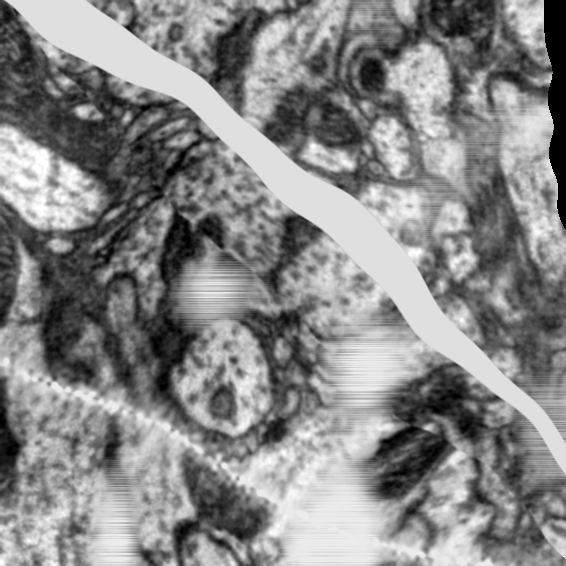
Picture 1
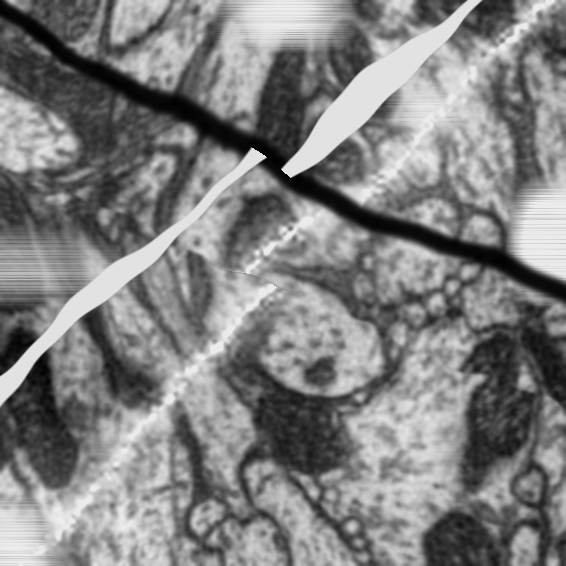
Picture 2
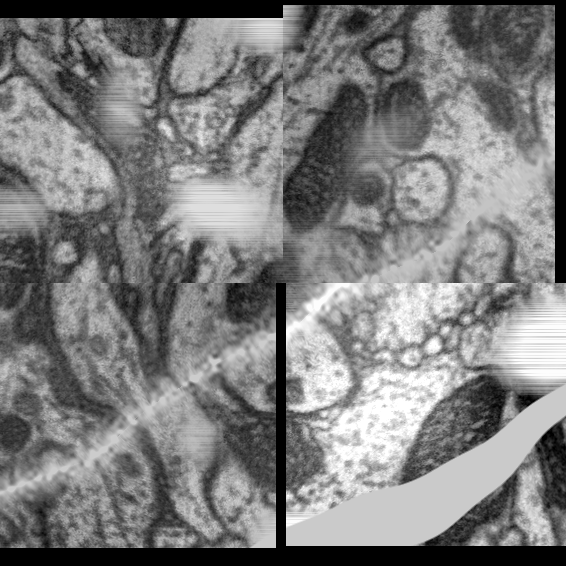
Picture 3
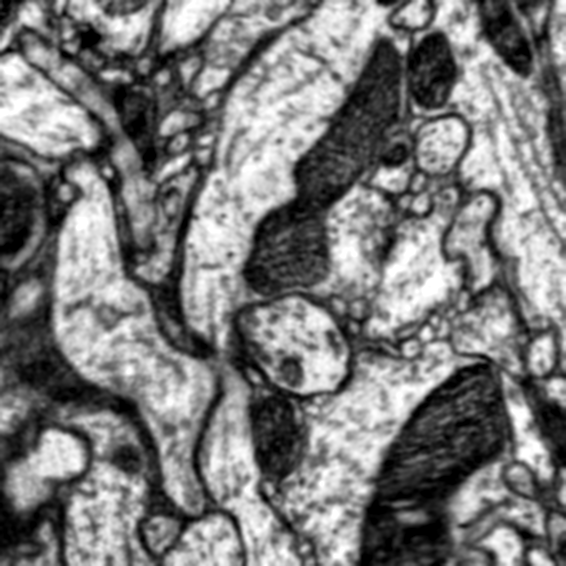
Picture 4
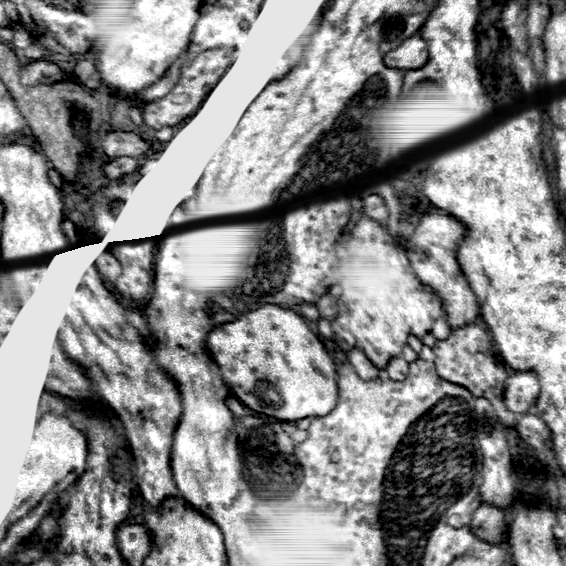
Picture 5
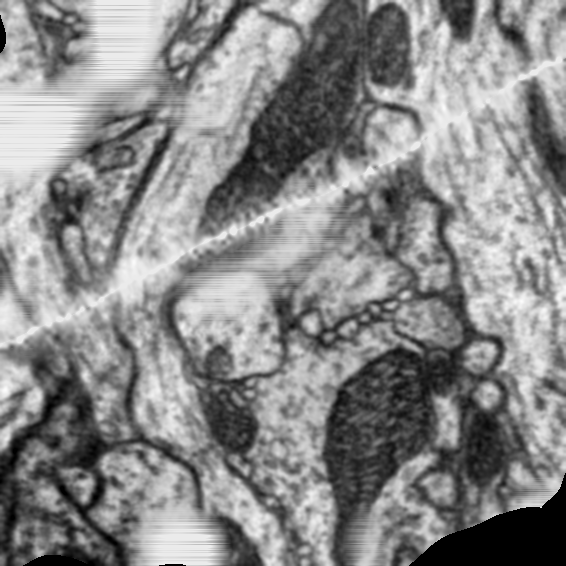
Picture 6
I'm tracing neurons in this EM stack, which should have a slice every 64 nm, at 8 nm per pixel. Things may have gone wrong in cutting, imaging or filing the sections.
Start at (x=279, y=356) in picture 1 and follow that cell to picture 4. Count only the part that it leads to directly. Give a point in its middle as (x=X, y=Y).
(x=360, y=309)

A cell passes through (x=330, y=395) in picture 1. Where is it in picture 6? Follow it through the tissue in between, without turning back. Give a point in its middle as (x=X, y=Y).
(x=347, y=329)

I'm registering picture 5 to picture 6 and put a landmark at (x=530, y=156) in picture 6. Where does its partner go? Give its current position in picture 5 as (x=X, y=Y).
(x=541, y=178)

